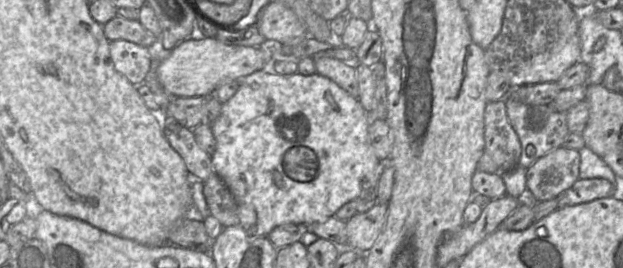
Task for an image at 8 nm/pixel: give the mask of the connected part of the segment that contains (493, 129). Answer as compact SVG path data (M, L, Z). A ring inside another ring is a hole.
M505 100L487 103L484 125L484 152L490 155L498 167L498 172L518 166L522 146L508 120Z

